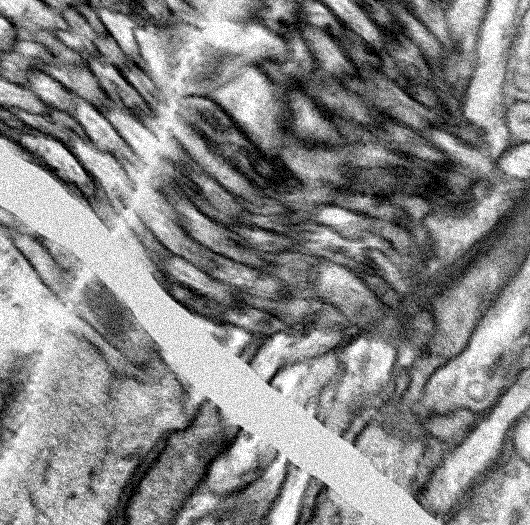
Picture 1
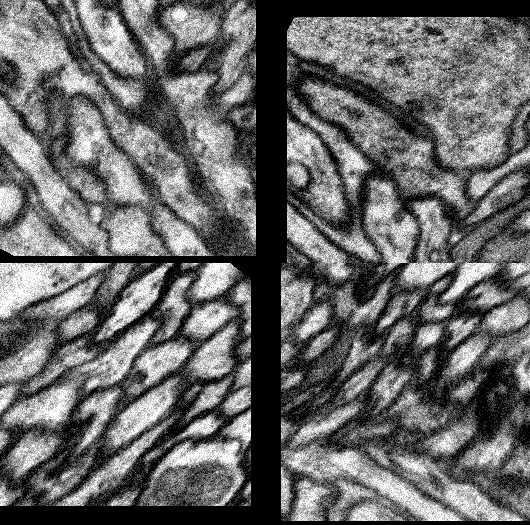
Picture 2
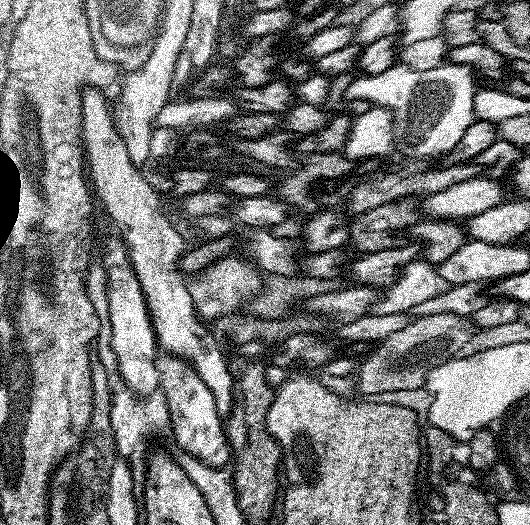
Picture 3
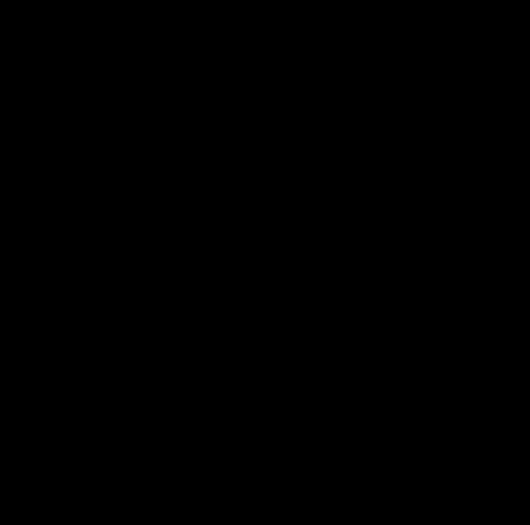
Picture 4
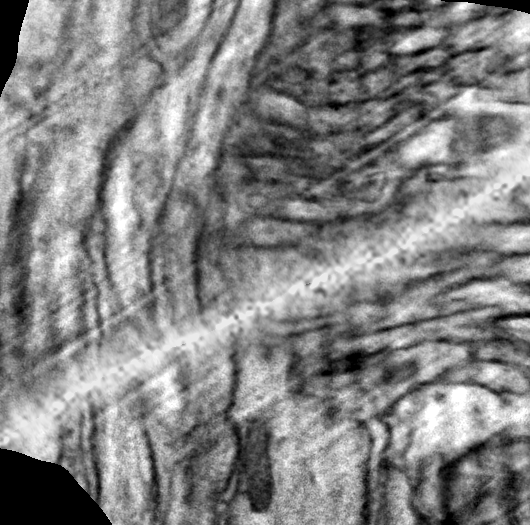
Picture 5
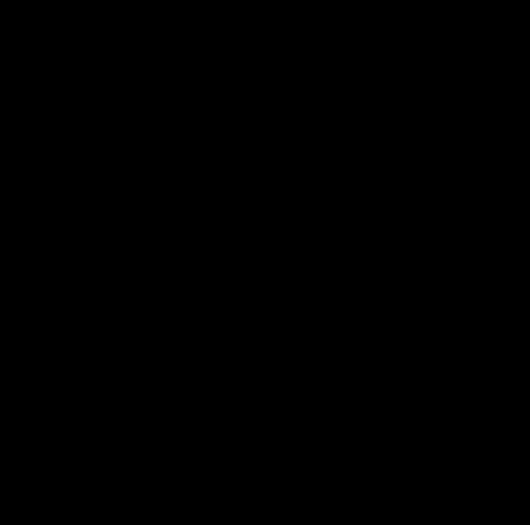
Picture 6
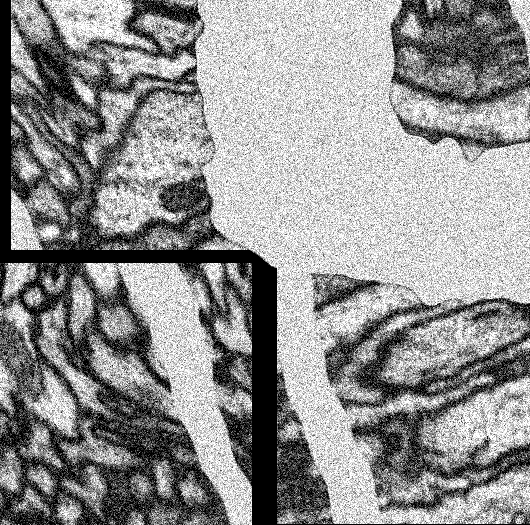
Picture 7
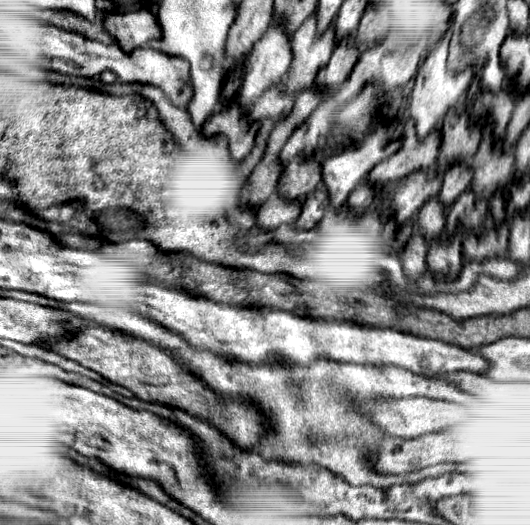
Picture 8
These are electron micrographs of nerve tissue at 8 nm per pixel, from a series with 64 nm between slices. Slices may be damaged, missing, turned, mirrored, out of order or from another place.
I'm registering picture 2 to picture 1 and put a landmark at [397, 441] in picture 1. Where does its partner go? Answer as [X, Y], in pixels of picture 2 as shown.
[33, 42]

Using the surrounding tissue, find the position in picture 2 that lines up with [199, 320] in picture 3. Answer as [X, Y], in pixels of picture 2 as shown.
[164, 12]

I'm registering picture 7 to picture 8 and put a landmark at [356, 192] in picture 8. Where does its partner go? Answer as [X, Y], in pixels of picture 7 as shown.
[139, 464]

